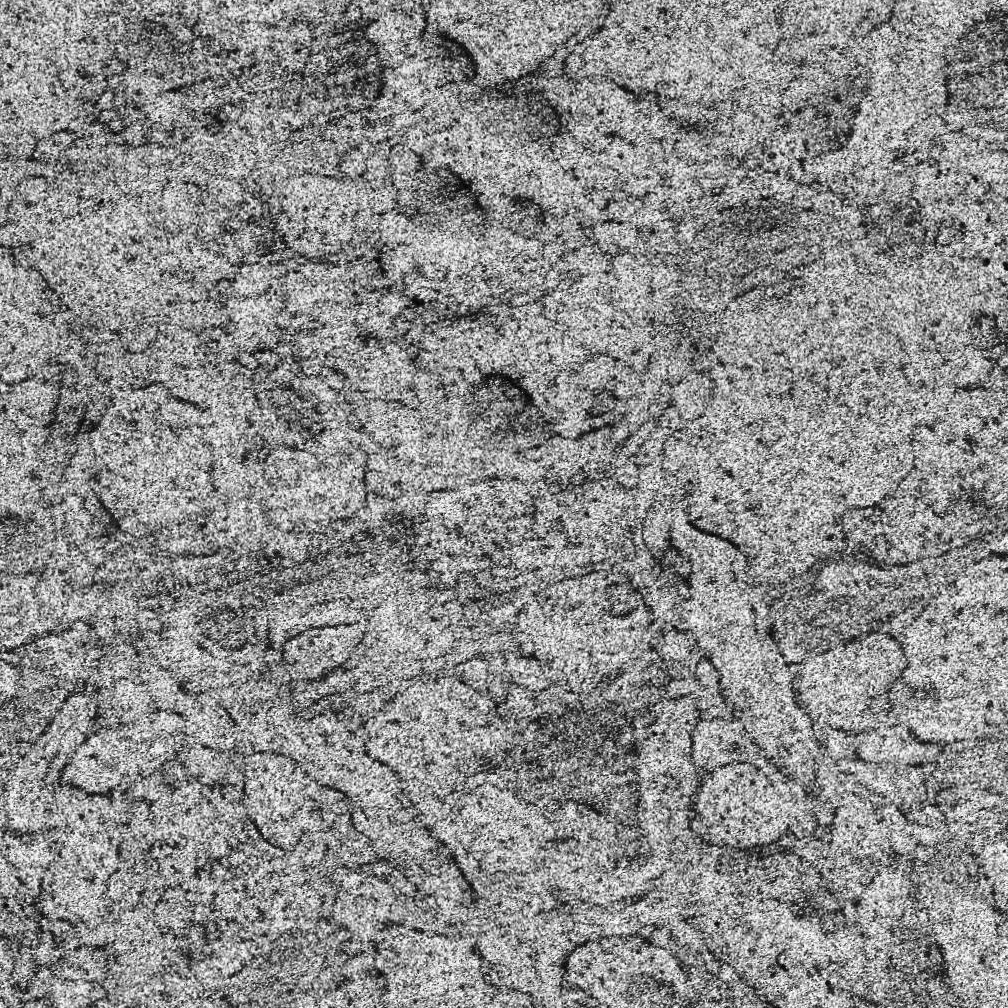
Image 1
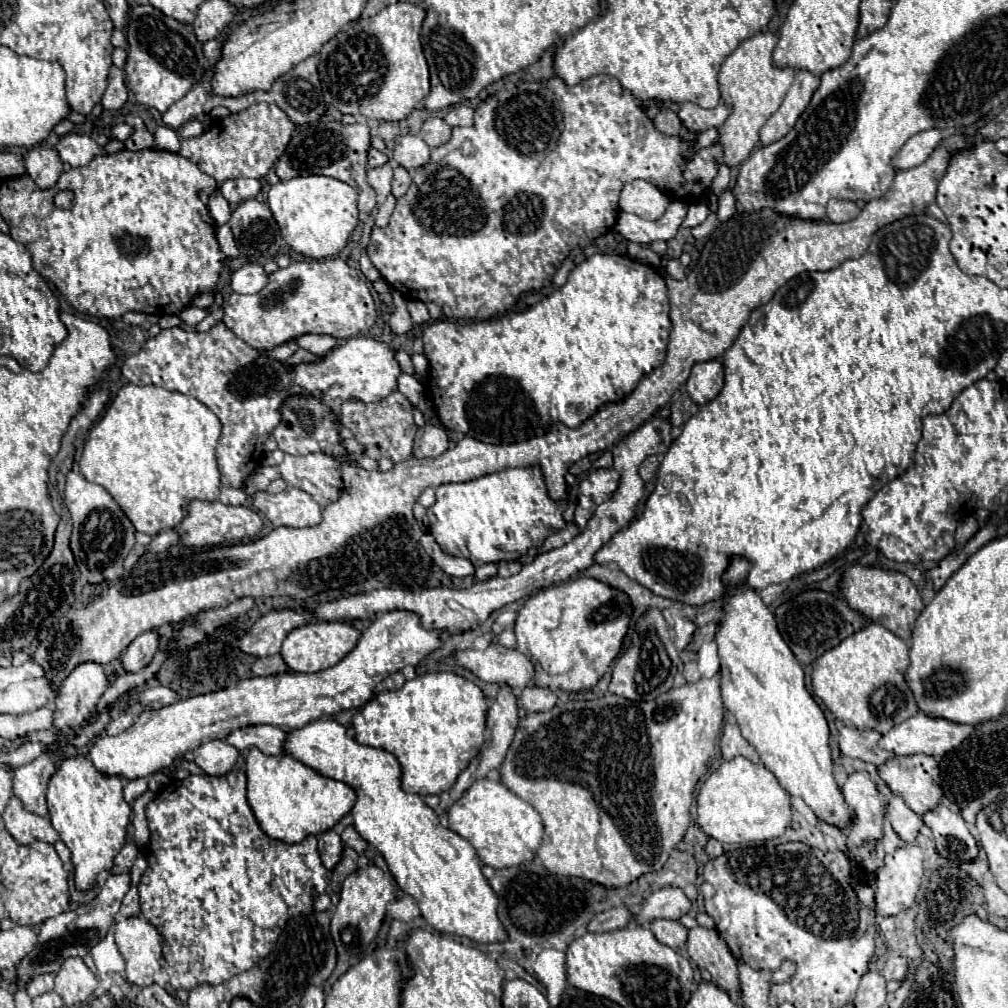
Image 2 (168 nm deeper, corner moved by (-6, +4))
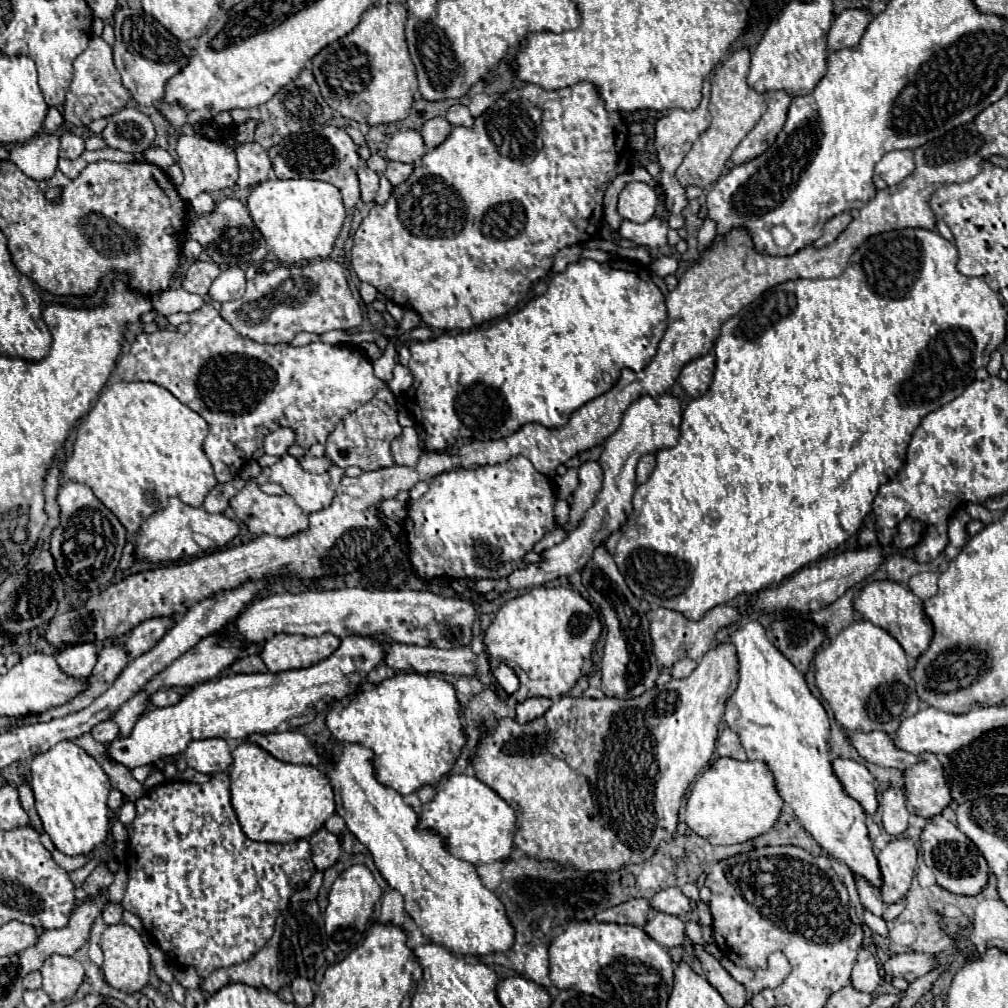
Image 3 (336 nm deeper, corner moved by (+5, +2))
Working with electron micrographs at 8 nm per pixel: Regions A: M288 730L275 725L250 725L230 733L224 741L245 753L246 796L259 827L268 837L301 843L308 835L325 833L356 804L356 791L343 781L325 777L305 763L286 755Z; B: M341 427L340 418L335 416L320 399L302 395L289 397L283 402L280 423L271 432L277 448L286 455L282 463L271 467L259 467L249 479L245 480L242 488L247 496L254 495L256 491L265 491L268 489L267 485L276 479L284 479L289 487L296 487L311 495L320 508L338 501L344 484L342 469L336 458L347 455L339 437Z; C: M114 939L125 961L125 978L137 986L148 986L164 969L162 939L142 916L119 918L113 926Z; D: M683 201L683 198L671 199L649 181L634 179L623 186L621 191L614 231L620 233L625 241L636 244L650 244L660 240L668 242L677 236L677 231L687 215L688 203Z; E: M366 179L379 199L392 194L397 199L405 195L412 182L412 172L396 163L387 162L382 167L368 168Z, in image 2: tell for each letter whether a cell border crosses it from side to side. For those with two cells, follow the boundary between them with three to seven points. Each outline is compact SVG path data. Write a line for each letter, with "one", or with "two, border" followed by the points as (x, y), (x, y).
A: two, border (244, 752), (251, 746), (256, 746), (267, 754), (285, 754)
B: two, border (286, 454), (305, 454), (307, 452), (322, 451), (335, 458)
C: one
D: two, border (671, 199), (660, 217), (654, 220), (643, 218), (631, 212), (619, 211)
E: two, border (393, 163), (391, 166), (391, 193)

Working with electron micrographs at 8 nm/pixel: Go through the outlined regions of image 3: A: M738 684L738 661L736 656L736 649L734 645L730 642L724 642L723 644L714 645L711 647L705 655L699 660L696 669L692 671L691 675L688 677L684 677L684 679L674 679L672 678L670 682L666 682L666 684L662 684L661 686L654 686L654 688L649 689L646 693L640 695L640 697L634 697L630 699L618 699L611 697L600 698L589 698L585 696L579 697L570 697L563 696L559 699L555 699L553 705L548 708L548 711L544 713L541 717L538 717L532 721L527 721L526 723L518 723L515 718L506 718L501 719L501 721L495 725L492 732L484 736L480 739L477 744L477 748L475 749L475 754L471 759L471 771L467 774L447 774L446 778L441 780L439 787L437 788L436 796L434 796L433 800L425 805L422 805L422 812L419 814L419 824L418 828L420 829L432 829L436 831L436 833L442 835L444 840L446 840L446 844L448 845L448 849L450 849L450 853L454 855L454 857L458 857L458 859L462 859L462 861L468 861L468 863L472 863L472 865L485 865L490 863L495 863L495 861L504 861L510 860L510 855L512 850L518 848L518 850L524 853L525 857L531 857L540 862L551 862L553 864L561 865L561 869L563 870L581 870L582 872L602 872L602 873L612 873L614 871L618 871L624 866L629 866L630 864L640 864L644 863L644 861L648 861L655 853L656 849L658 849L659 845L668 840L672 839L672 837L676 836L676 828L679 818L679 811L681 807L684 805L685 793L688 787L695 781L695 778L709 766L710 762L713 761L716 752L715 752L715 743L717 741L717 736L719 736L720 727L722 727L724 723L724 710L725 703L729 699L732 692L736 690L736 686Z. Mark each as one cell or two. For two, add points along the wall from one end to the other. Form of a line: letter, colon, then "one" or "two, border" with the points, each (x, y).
A: two, border (471, 772), (501, 796), (515, 812), (516, 830), (513, 835), (513, 845), (515, 847)

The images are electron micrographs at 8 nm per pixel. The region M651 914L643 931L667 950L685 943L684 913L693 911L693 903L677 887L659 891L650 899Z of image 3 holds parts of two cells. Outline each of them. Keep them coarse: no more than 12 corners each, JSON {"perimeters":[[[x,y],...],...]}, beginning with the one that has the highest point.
{"perimeters":[[[677,887],[650,899],[653,912],[682,918],[693,903]],[[651,912],[643,931],[667,950],[685,943],[682,917]]]}

